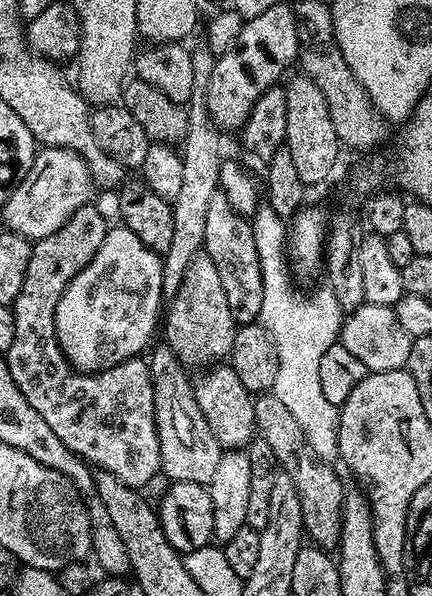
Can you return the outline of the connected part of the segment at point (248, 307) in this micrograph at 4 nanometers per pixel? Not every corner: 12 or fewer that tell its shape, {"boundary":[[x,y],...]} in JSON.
{"boundary":[[217,190],[202,251],[237,325],[262,310],[253,225]]}

